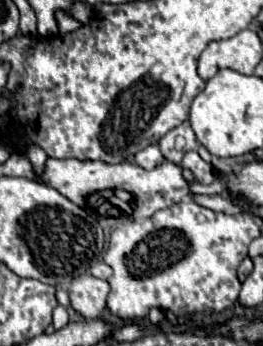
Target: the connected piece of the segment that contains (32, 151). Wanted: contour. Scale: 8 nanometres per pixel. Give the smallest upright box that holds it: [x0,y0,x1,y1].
[27,145,47,177]

